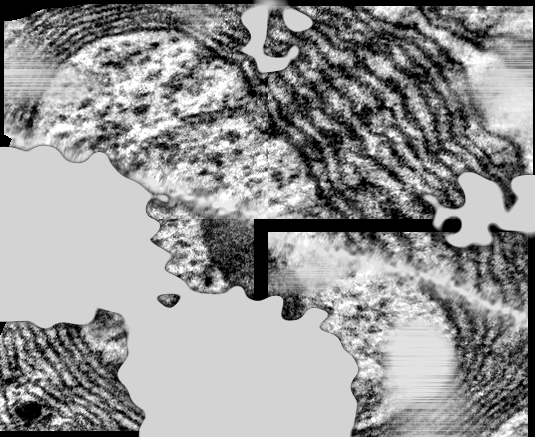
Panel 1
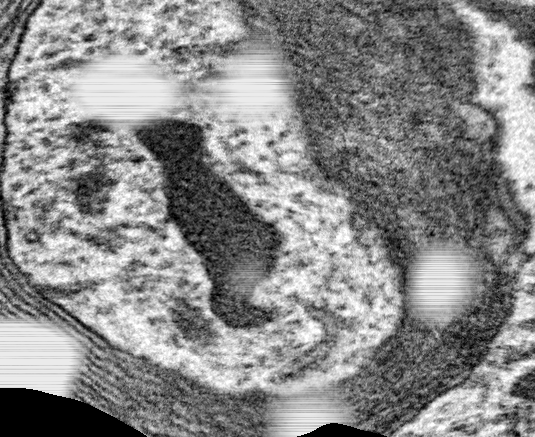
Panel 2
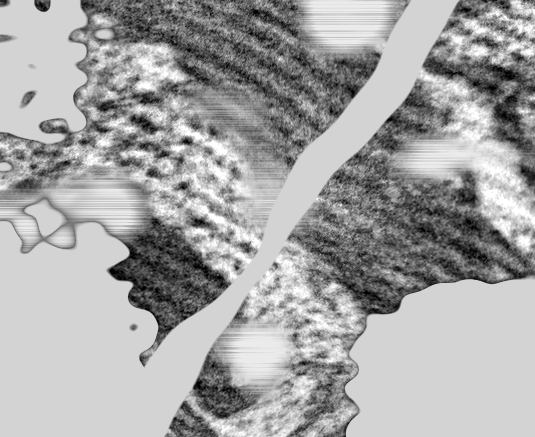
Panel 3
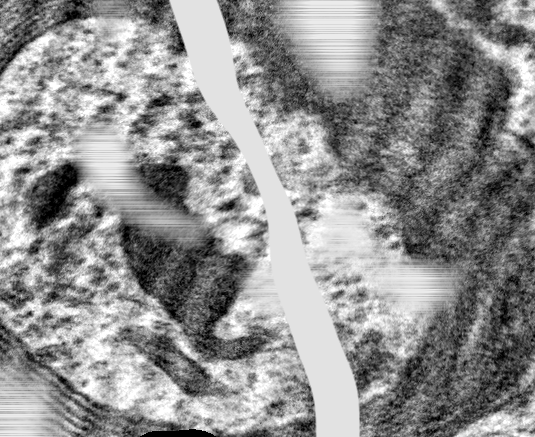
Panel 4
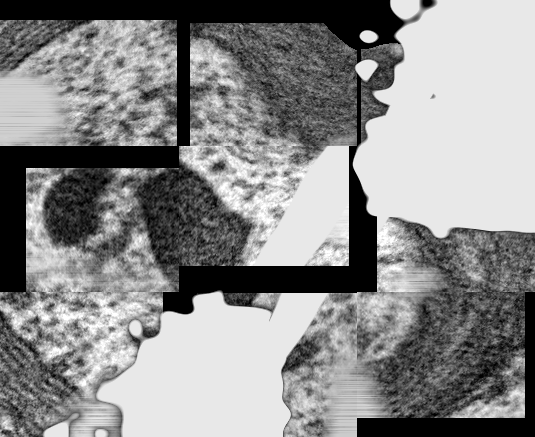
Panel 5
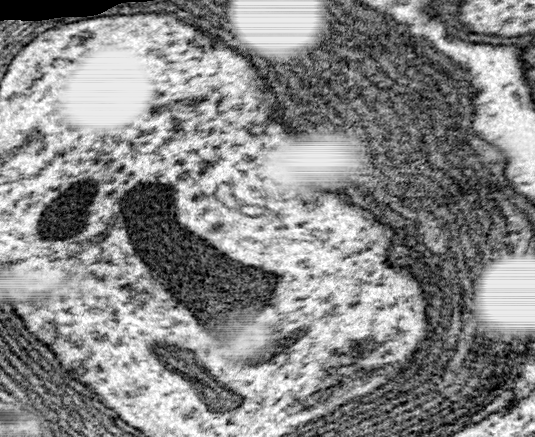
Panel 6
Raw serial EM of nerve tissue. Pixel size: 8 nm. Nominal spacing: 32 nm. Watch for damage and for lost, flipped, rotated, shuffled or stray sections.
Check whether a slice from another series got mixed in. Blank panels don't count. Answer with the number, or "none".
none

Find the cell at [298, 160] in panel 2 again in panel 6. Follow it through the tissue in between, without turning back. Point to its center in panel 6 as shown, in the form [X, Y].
[198, 328]

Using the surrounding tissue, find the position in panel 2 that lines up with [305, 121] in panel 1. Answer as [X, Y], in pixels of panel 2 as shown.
[300, 80]

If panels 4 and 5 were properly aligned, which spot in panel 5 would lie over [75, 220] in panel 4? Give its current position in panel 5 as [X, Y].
[103, 236]

